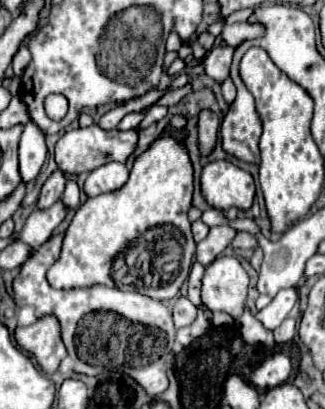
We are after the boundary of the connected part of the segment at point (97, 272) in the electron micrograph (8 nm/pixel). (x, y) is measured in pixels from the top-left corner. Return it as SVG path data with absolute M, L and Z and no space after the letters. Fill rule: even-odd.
M175 115L167 129L135 159L129 179L121 189L87 199L81 209L77 209L65 233L61 257L47 273L51 287L75 289L99 283L113 287L111 267L115 257L135 247L139 251L135 261L137 271L125 277L121 285L159 301L179 295L181 285L189 277L197 247L187 217L193 199L193 165L183 143L185 137L187 117Z

